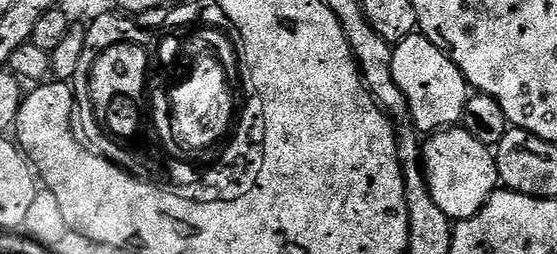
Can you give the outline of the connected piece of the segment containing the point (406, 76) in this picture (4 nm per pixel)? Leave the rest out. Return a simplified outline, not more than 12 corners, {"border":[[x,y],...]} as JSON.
{"border":[[425,35],[394,47],[392,77],[419,132],[461,124],[466,78]]}

